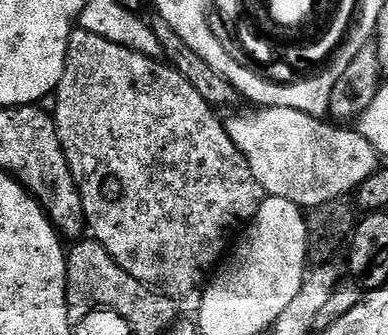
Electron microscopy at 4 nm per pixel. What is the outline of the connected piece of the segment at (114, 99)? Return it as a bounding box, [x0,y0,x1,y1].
[53,28,265,315]

